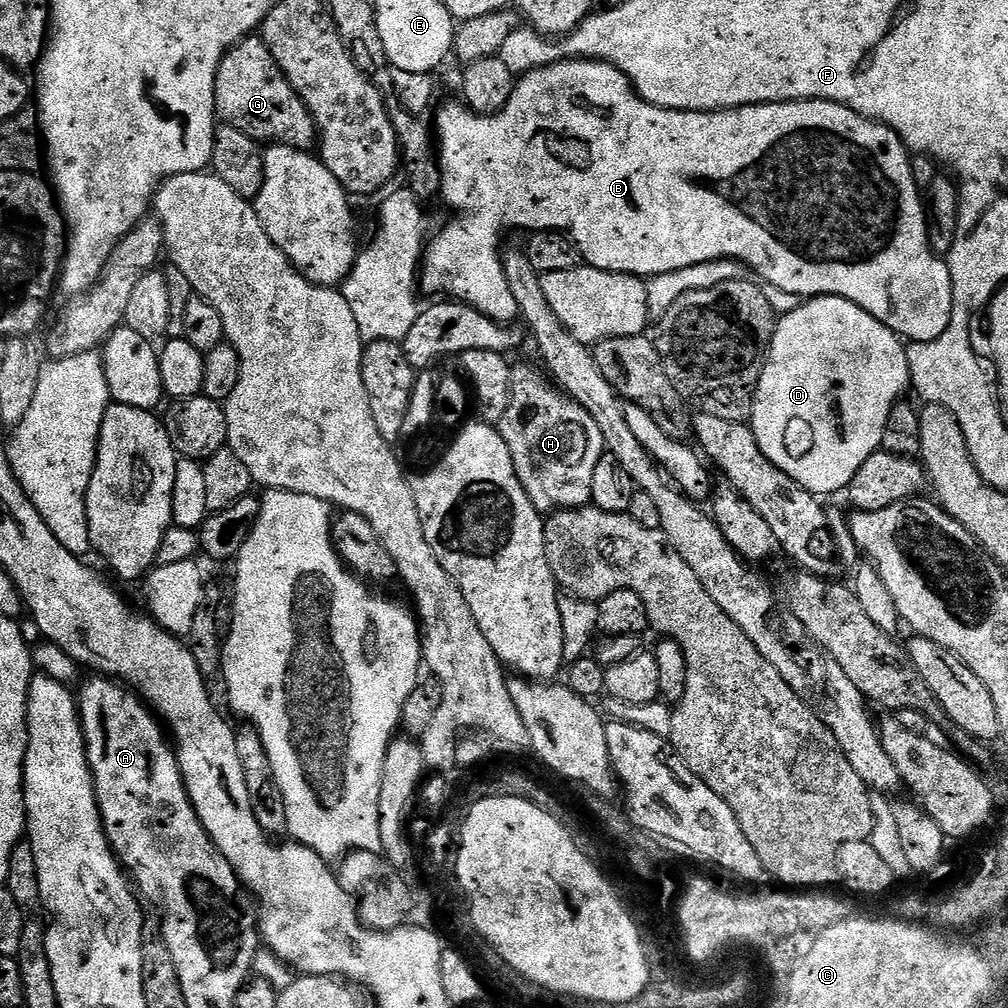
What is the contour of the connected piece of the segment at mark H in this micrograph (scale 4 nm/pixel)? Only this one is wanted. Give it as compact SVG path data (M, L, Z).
M518 363L513 367L510 406L498 427L506 446L510 446L518 482L522 482L530 502L540 513L583 508L592 499L594 466L606 452L602 430L598 430L598 422L581 404L555 387L537 368Z

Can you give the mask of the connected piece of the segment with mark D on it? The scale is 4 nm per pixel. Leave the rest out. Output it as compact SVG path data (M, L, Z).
M814 296L805 299L790 314L779 317L776 322L776 329L772 335L772 341L768 347L768 355L764 358L764 369L760 375L760 381L756 387L756 396L752 400L752 418L750 427L754 438L758 438L758 446L778 470L790 474L794 482L798 482L807 491L817 498L825 498L831 492L843 493L848 487L848 483L858 474L861 466L868 459L881 451L884 443L884 431L890 418L890 410L895 404L901 403L904 391L909 391L912 383L910 366L908 365L908 349L905 341L897 336L883 324L878 322L866 310L862 310L854 302L850 302L841 296Z

